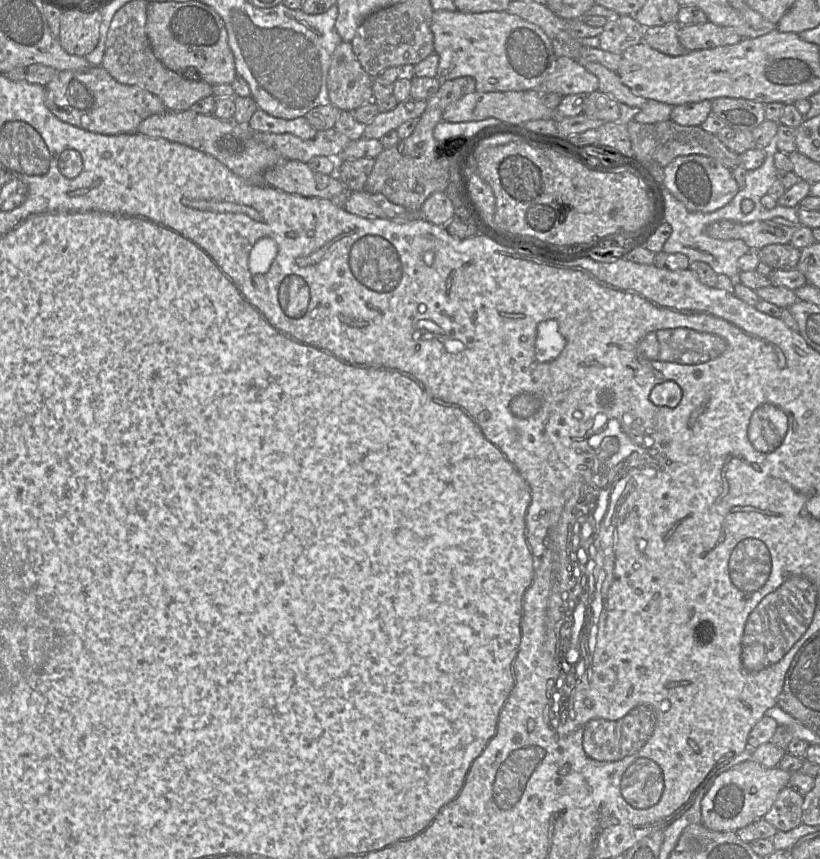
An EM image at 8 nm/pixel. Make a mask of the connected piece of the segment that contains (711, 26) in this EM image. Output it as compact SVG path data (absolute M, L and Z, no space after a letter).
M709 20L703 24L681 26L678 39L687 51L736 44L743 39L732 28L718 26Z

